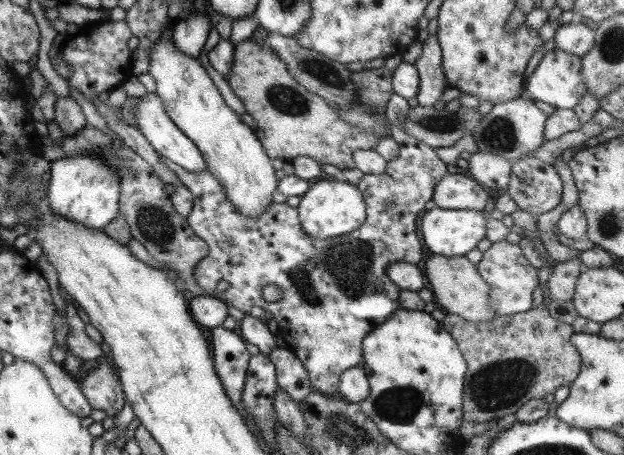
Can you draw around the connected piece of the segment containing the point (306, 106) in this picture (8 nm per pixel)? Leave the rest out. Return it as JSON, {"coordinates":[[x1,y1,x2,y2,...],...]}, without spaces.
{"coordinates":[[247,40,237,43,234,47,233,67,227,74,227,83,233,93,242,100,247,113,253,117,256,126,255,135,265,153,273,161,280,159,283,162,291,162,297,157,309,157,315,159,321,165,335,165,339,169,353,169,355,162,353,154,358,150,371,150,377,147,380,139,372,131,361,131,349,125,340,118,337,108,331,107,320,95,315,95,301,86,287,70,287,65,281,62,275,52,266,45,257,45,253,41]]}

